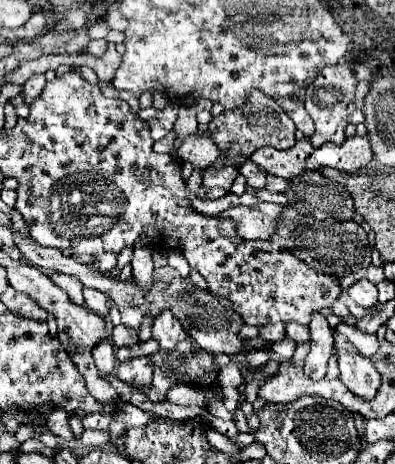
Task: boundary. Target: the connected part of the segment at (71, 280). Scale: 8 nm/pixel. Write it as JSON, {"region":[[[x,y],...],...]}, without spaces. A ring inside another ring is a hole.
{"region":[[[54,273],[54,275],[50,275],[50,279],[52,279],[58,287],[62,287],[62,289],[68,293],[68,297],[72,299],[72,303],[76,303],[76,305],[82,305],[82,303],[84,303],[84,295],[82,295],[84,285],[82,285],[76,277]]]}

